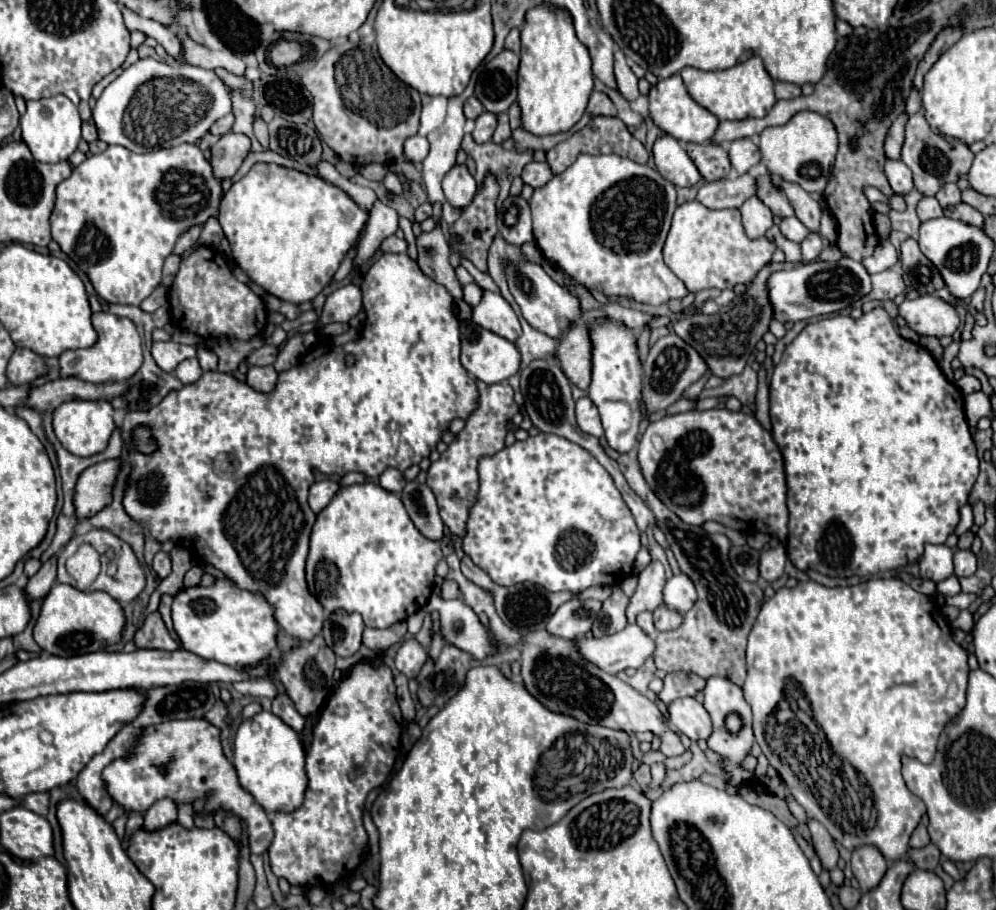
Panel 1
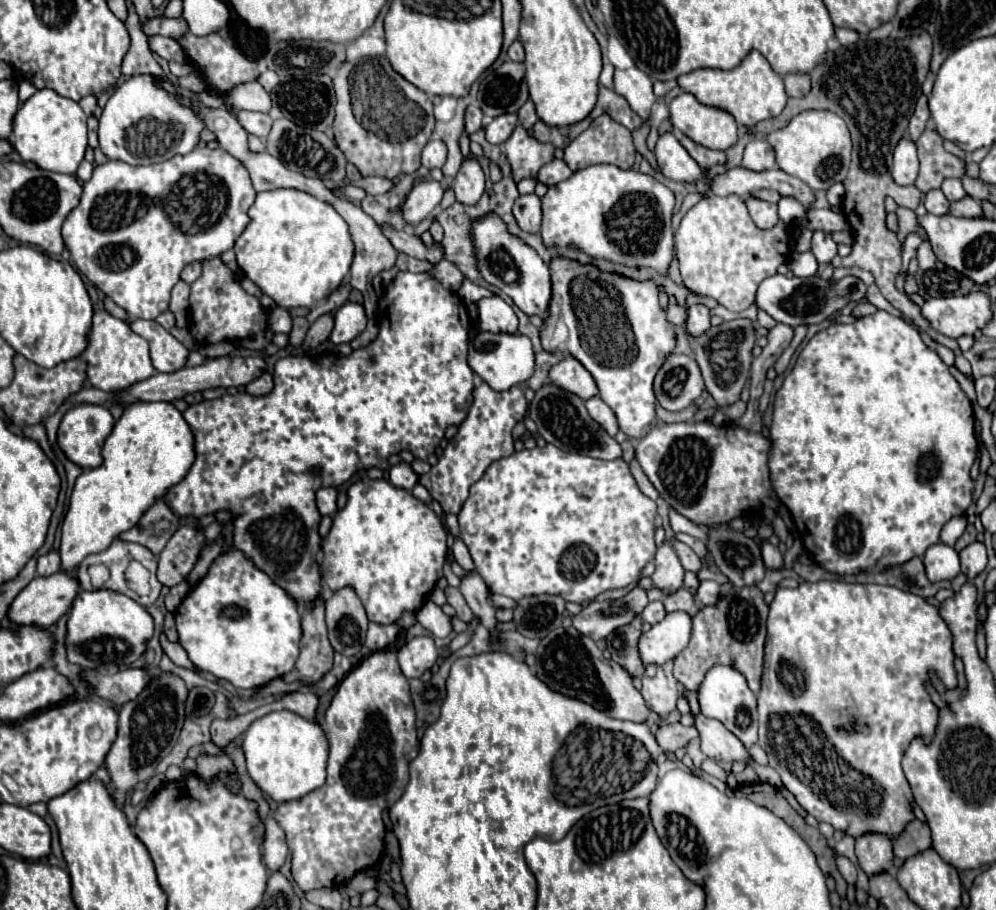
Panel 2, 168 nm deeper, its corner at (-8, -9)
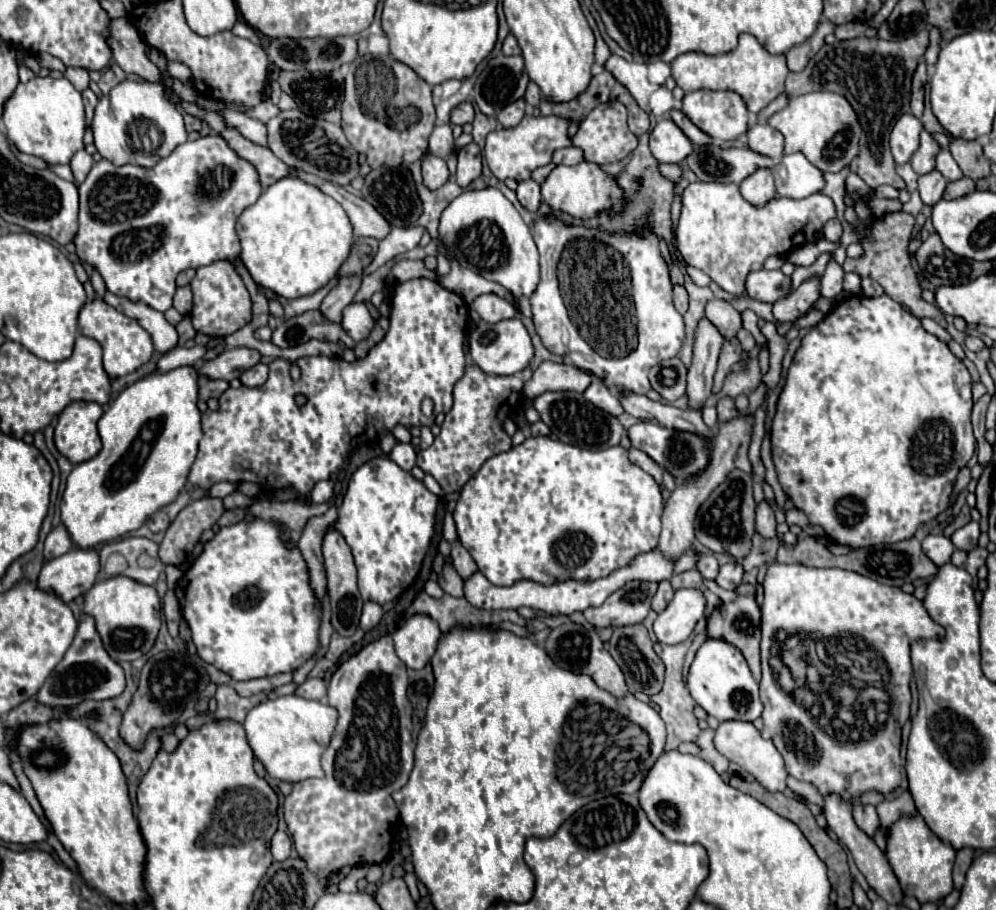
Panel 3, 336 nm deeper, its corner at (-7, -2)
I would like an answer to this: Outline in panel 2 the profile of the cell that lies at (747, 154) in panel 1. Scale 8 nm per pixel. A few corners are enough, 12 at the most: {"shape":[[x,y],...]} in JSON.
{"shape":[[767,139],[745,147],[743,167],[751,171],[775,169],[775,151]]}

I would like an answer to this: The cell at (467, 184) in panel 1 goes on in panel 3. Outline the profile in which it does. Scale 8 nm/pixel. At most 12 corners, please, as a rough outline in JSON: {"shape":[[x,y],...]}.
{"shape":[[470,142],[458,154],[458,186],[482,172],[482,152]]}

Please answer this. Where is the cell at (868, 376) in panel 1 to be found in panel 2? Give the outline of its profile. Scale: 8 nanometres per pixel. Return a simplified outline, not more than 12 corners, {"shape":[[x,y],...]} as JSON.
{"shape":[[887,311],[819,331],[769,473],[833,573],[971,503],[973,407]]}

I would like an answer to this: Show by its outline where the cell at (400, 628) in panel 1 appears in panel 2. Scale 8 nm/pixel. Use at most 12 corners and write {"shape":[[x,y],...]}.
{"shape":[[369,623],[365,647],[385,649],[399,633],[397,625]]}

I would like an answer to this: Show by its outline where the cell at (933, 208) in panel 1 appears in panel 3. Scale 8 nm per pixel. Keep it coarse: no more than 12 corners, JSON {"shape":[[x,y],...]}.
{"shape":[[938,170],[918,178],[924,206],[942,200],[946,180]]}

